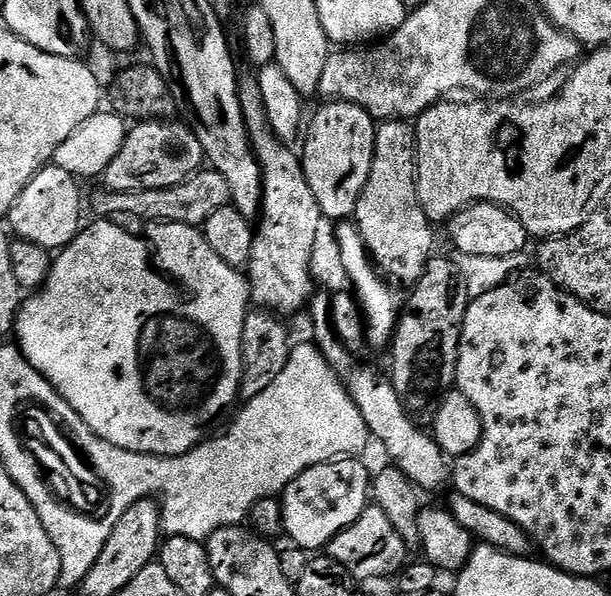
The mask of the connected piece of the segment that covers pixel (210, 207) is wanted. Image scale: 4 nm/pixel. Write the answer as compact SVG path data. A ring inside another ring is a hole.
M200 169L194 175L176 187L166 187L160 191L109 191L104 190L103 195L99 195L95 199L95 207L100 211L103 217L119 217L115 215L136 215L139 219L155 219L159 223L180 223L186 227L202 228L205 221L209 221L212 213L217 213L217 209L228 206L231 202L231 194L229 193L229 181L225 181L225 177L221 177L221 173L210 169Z

